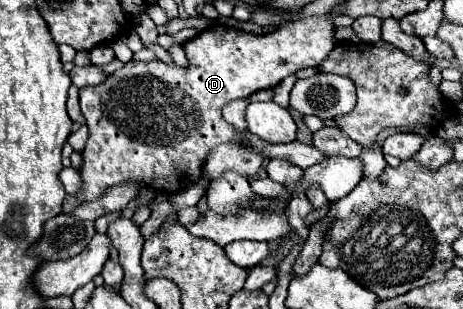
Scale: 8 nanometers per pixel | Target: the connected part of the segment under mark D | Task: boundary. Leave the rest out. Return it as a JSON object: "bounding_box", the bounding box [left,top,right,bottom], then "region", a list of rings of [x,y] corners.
{"bounding_box":[75,17,335,203],"region":[[[307,17],[295,23],[289,23],[287,27],[275,29],[267,35],[253,35],[245,33],[241,29],[229,27],[229,25],[213,25],[197,37],[189,39],[185,43],[185,57],[189,61],[187,67],[179,67],[175,63],[163,63],[159,59],[153,59],[149,63],[135,63],[129,61],[123,69],[115,71],[107,77],[105,83],[97,87],[85,87],[79,89],[79,105],[81,113],[85,117],[85,125],[89,129],[89,139],[83,149],[83,167],[81,167],[81,191],[75,195],[77,203],[99,199],[109,187],[121,185],[125,181],[137,181],[145,187],[151,187],[155,191],[161,191],[165,195],[175,195],[189,185],[197,183],[203,175],[203,165],[207,159],[207,153],[215,149],[221,143],[241,143],[257,153],[261,153],[267,159],[279,157],[285,159],[301,169],[307,169],[315,163],[319,163],[325,155],[317,151],[311,145],[303,145],[299,141],[285,143],[285,145],[271,145],[249,131],[237,131],[231,127],[223,115],[221,109],[235,99],[245,99],[251,93],[259,89],[273,89],[279,85],[287,75],[305,69],[305,67],[317,67],[327,53],[335,47],[335,27],[325,17]]]}

